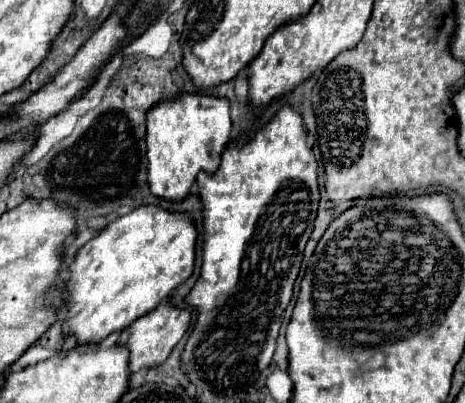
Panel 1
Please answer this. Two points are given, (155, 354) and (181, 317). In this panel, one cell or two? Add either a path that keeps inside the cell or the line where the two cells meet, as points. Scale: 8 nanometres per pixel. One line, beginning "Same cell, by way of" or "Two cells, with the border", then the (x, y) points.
Same cell, by way of (170, 340)

